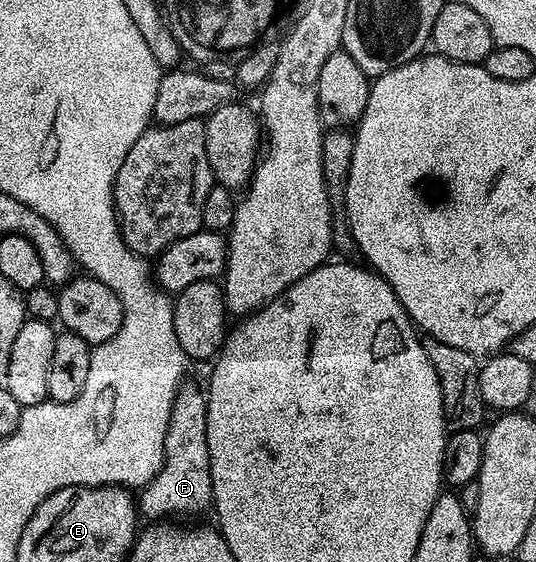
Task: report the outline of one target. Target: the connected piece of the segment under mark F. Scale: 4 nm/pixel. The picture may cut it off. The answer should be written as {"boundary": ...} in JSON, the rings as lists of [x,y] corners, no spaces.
{"boundary":[[[182,385],[177,391],[171,420],[167,428],[165,441],[165,459],[163,468],[153,477],[149,485],[144,487],[139,494],[139,510],[151,520],[165,520],[168,514],[197,514],[200,510],[208,511],[213,500],[213,485],[211,484],[211,464],[209,463],[209,449],[207,448],[207,398],[197,386]]]}

